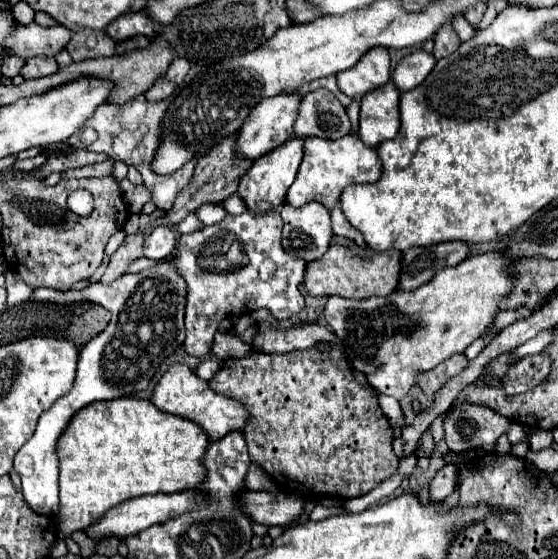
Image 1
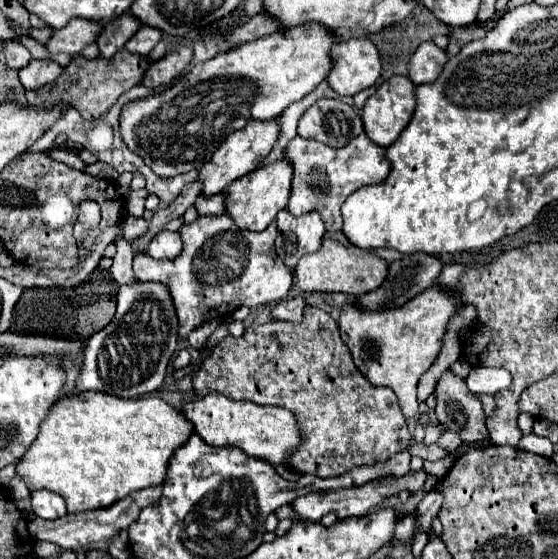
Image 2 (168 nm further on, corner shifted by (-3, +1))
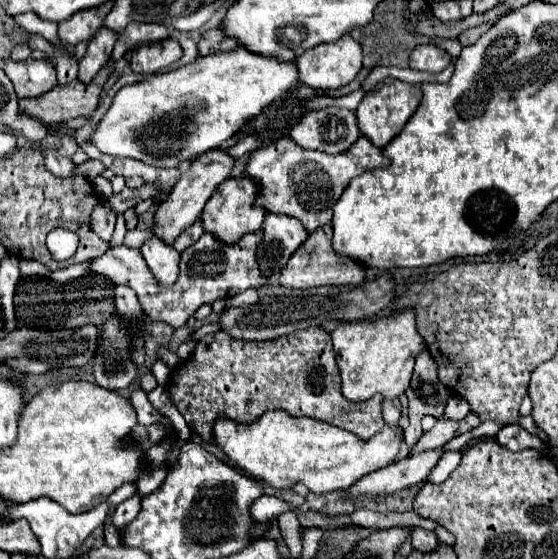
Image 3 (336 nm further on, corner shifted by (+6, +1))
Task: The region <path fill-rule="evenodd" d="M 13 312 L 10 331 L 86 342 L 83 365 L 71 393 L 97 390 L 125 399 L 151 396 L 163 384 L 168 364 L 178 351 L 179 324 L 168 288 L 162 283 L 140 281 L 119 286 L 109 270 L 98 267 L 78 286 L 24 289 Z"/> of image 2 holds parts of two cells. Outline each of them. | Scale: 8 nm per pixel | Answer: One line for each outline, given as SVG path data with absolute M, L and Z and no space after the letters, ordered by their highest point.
M98 267L81 284L78 284L78 286L71 288L34 287L24 289L13 311L14 319L9 330L19 333L52 336L52 338L78 339L87 342L90 336L93 336L96 332L108 326L110 321L114 319L117 309L118 291L119 284L114 281L111 272Z
M136 281L131 285L119 286L114 319L108 326L88 338L82 355L83 365L71 393L97 390L100 393L125 399L151 396L163 384L168 364L178 351L180 338L178 330L179 324L173 298L162 283Z

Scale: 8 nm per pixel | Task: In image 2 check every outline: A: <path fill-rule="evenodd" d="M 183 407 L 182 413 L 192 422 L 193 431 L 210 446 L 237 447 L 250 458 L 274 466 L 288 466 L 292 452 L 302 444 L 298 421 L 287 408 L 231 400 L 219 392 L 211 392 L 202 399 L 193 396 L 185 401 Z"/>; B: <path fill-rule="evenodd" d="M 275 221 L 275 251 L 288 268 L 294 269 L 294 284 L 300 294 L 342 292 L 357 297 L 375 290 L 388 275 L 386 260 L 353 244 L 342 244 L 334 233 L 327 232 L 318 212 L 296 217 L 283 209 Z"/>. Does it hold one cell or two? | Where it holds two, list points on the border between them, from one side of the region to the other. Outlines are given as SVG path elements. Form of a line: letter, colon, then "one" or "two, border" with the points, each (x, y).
A: one
B: two, border (327, 232), (322, 237), (320, 246), (312, 253), (302, 255), (296, 261), (294, 269)

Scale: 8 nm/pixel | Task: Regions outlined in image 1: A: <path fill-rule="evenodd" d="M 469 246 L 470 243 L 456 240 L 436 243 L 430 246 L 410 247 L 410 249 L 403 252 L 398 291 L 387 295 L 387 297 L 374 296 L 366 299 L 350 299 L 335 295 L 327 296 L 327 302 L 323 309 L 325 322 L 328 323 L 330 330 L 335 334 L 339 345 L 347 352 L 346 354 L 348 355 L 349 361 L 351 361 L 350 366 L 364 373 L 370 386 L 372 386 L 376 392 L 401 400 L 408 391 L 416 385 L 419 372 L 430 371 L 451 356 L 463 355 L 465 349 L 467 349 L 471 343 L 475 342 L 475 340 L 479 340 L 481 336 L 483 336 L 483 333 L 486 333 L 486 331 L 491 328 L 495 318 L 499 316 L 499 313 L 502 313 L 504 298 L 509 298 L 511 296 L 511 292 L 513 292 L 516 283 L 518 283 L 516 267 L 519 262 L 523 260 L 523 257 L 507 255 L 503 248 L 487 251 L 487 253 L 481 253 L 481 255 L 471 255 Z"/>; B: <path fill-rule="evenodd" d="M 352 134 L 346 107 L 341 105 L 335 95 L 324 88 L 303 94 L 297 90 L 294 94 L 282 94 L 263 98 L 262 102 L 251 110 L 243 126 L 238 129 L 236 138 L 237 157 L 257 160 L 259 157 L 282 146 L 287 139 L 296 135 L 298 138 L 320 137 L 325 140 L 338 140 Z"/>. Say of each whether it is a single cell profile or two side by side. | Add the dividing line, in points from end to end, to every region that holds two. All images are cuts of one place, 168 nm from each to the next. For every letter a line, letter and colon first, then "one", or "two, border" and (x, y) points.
A: two, border (471, 255), (452, 266), (445, 266), (429, 280), (414, 289), (398, 290)
B: two, border (303, 94), (293, 124), (294, 134)

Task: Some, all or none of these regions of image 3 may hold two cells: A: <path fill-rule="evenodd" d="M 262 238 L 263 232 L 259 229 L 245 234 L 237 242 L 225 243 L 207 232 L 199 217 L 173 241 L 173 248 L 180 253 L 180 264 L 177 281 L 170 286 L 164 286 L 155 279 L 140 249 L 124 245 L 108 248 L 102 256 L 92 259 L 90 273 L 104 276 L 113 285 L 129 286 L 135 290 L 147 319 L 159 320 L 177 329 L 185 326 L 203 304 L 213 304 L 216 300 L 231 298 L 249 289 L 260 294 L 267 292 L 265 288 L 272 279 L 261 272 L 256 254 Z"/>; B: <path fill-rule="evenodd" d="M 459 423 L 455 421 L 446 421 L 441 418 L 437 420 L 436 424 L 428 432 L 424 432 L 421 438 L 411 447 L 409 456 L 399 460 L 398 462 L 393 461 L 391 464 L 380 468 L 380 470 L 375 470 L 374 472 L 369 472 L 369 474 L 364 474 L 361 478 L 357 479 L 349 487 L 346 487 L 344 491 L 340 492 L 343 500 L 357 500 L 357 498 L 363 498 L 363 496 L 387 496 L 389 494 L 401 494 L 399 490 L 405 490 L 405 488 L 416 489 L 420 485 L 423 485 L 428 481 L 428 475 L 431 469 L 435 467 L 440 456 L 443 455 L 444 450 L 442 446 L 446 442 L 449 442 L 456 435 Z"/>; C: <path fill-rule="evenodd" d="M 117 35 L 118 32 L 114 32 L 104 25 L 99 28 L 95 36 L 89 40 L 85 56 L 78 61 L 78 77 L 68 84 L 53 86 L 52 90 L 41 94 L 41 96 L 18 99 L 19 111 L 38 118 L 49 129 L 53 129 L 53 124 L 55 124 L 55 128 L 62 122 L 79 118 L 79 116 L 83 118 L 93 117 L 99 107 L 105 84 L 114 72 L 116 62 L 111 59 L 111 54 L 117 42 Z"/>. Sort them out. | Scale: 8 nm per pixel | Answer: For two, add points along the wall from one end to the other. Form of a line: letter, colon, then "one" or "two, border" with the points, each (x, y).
A: two, border (205, 230), (188, 247), (179, 252)
B: two, border (441, 448), (435, 447), (409, 456)
C: two, border (110, 59), (86, 83), (77, 77)

